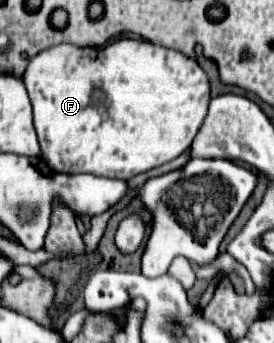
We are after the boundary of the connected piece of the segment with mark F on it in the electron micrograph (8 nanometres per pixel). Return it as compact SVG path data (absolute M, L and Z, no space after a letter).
M130 38L102 48L52 46L32 58L24 74L24 86L34 108L34 128L42 146L42 158L50 168L54 172L88 172L118 180L130 180L186 152L202 126L210 102L208 76L196 60L178 50Z

